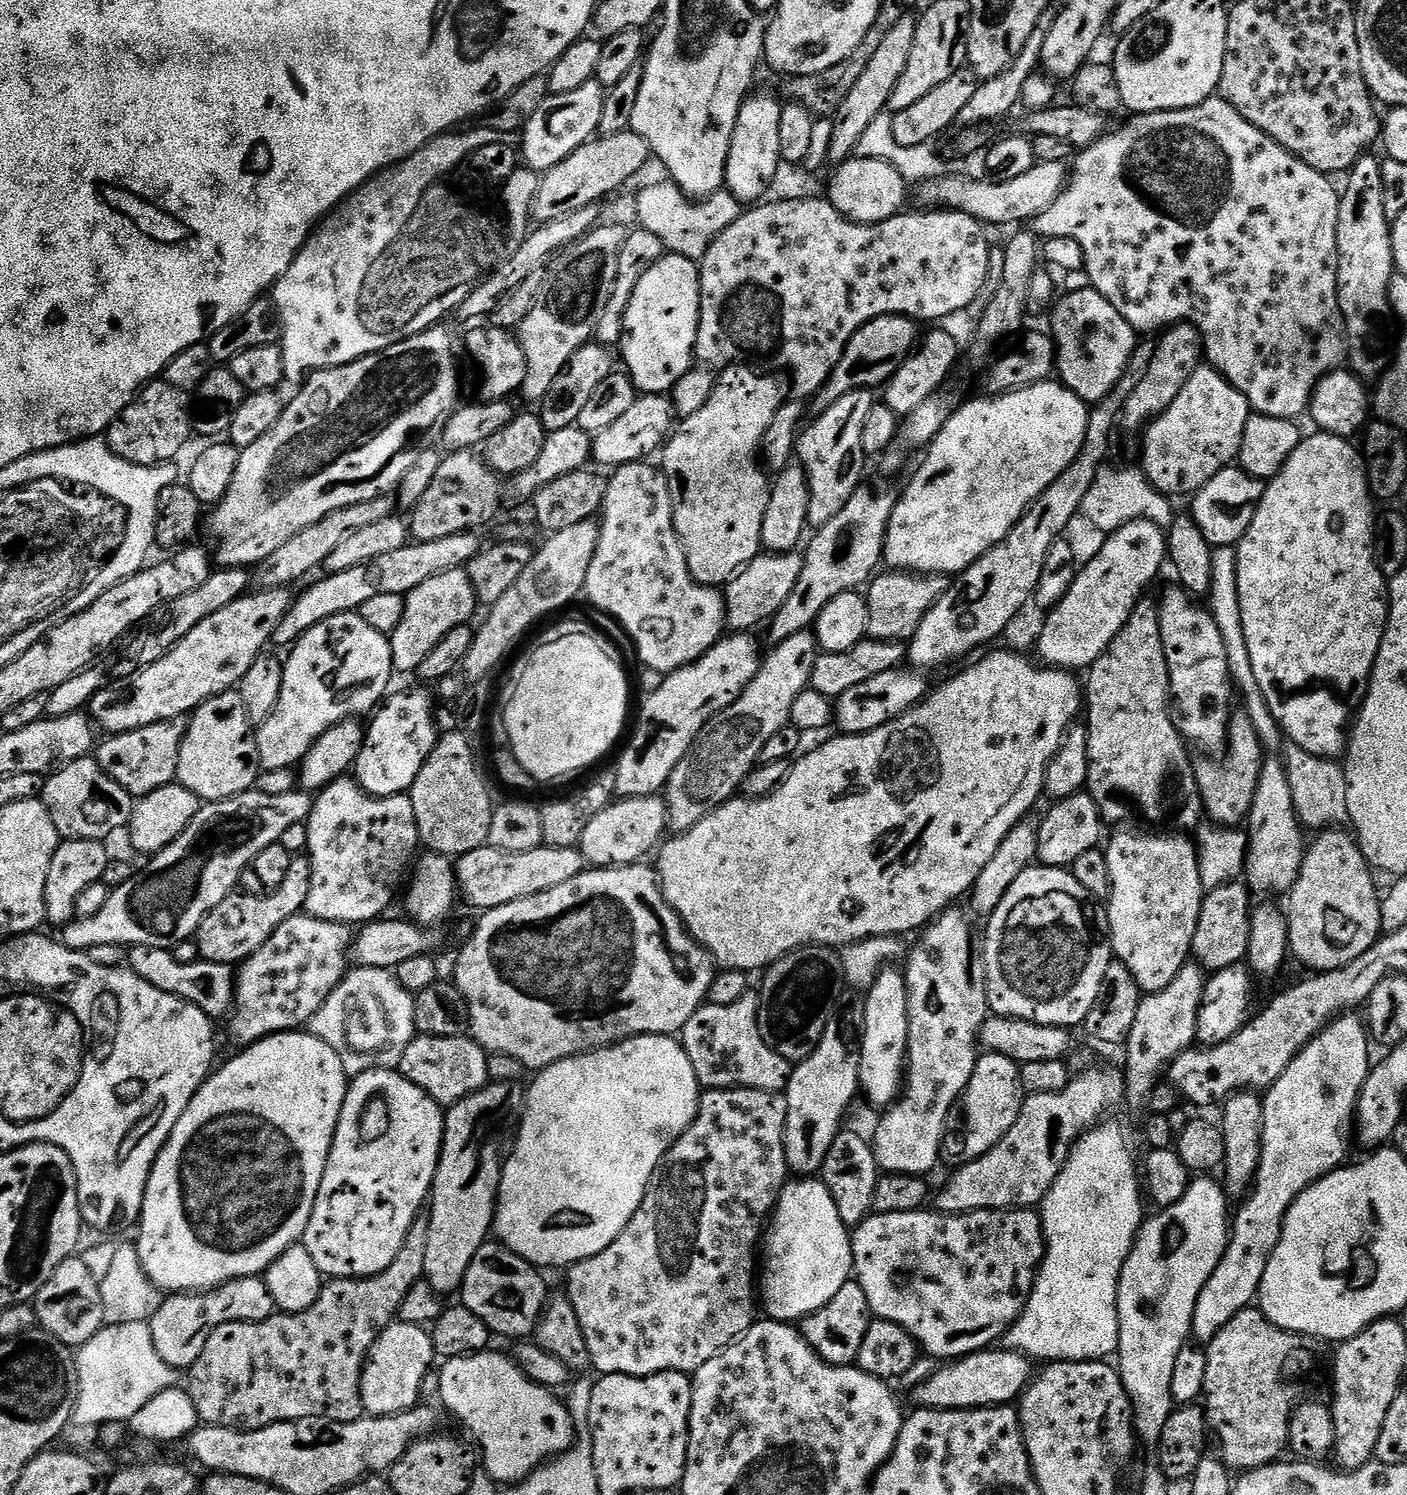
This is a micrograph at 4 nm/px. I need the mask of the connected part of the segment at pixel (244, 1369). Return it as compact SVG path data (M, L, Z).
M421 1214L417 1216L416 1221L413 1222L410 1226L410 1230L406 1234L406 1242L402 1242L402 1250L398 1250L398 1258L394 1258L394 1262L390 1262L390 1266L386 1266L386 1270L382 1270L373 1276L329 1279L327 1283L321 1287L314 1306L310 1306L306 1310L302 1310L301 1312L280 1312L279 1314L272 1315L268 1320L263 1320L261 1324L258 1322L230 1322L226 1326L218 1326L218 1330L214 1330L214 1334L210 1334L210 1338L206 1338L206 1346L202 1349L202 1354L198 1354L198 1362L194 1362L192 1367L187 1369L186 1372L186 1376L188 1376L186 1391L188 1397L192 1399L197 1417L199 1417L205 1425L213 1428L237 1428L240 1432L262 1430L266 1426L281 1422L333 1420L339 1424L345 1424L346 1422L354 1422L355 1420L361 1419L361 1417L365 1415L362 1398L360 1397L360 1379L362 1378L362 1370L364 1369L364 1360L374 1346L378 1334L382 1334L382 1330L389 1328L397 1317L399 1317L402 1298L406 1298L406 1294L410 1292L412 1287L414 1287L418 1281L424 1279L427 1229L427 1215Z

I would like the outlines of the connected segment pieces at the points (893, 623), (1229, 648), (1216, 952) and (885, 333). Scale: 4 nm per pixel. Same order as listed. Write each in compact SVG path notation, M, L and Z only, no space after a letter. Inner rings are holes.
M881 571L867 585L864 596L869 611L868 636L874 640L911 641L918 626L922 626L922 618L926 618L928 611L936 605L936 600L942 598L949 583L949 577L944 574Z
M1213 547L1212 549L1212 581L1206 597L1214 622L1218 622L1218 630L1222 630L1222 646L1226 646L1226 658L1230 666L1233 685L1244 695L1243 711L1254 725L1254 732L1264 750L1270 754L1283 751L1286 737L1270 714L1266 706L1265 696L1258 690L1258 678L1254 678L1254 666L1250 666L1250 650L1246 650L1246 633L1242 631L1242 610L1238 606L1238 558L1235 547Z
M1240 882L1220 885L1205 895L1192 943L1195 963L1199 964L1205 973L1226 970L1247 957L1250 942L1250 913L1254 907L1254 900L1251 898L1253 899L1249 889Z
M879 316L859 328L854 338L850 338L850 342L844 347L838 366L834 366L830 378L816 393L814 403L817 404L817 409L828 408L838 402L838 398L859 388L876 390L887 384L888 379L900 369L904 359L911 356L917 347L916 328L917 321L910 316Z

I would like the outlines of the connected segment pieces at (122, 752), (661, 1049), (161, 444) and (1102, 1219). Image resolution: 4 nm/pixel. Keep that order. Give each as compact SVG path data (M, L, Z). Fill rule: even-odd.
M179 716L154 722L150 726L142 726L138 730L109 735L101 744L99 741L94 759L102 771L111 780L118 782L118 786L125 788L131 796L145 796L176 780L178 750L182 750L188 722L188 716Z
M631 1036L621 1044L611 1044L609 1048L583 1052L580 1056L571 1056L554 1062L539 1069L533 1076L536 1077L528 1088L528 1101L524 1104L524 1117L520 1120L520 1133L516 1136L516 1145L502 1164L500 1197L496 1200L494 1236L505 1248L518 1253L523 1260L541 1270L547 1268L564 1270L586 1258L602 1254L602 1250L606 1250L606 1246L610 1246L610 1242L614 1242L614 1238L618 1238L618 1234L626 1230L630 1218L634 1218L638 1206L642 1206L642 1198L646 1194L654 1170L660 1165L660 1160L672 1149L675 1140L694 1122L702 1089L694 1074L694 1066L690 1066L690 1058L683 1043L670 1036Z
M157 378L151 384L144 385L140 393L126 406L126 410L122 410L120 417L111 424L106 433L106 443L109 450L123 460L152 468L156 464L175 461L177 459L175 456L183 450L188 435L191 437L193 432L189 397L183 392L174 390L174 386L170 386L163 378Z
M1101 1122L1095 1128L1088 1129L1083 1136L1077 1140L1072 1148L1072 1153L1068 1155L1068 1161L1064 1163L1063 1170L1058 1174L1054 1186L1046 1194L1044 1203L1039 1205L1038 1211L1040 1221L1044 1227L1044 1259L1040 1262L1040 1269L1036 1271L1036 1281L1032 1287L1032 1292L1028 1296L1026 1306L1022 1314L1002 1337L1002 1344L1005 1349L1013 1352L1022 1352L1025 1356L1036 1362L1055 1362L1058 1360L1104 1360L1108 1355L1115 1353L1120 1347L1120 1319L1118 1318L1118 1282L1122 1274L1122 1266L1126 1258L1132 1253L1132 1247L1136 1241L1136 1236L1140 1233L1140 1225L1146 1219L1146 1211L1140 1205L1142 1200L1142 1180L1138 1175L1138 1164L1132 1161L1132 1152L1128 1149L1128 1140L1124 1137L1124 1132L1116 1124Z

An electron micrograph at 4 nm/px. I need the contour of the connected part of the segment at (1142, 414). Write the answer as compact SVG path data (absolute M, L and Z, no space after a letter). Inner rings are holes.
M1192 324L1171 325L1155 343L1156 349L1154 356L1150 359L1149 369L1146 370L1142 382L1138 383L1134 392L1127 398L1123 410L1120 412L1119 423L1128 432L1138 431L1137 433L1139 433L1141 430L1147 429L1156 417L1161 416L1168 409L1170 402L1174 402L1174 398L1178 398L1178 394L1182 390L1182 386L1186 386L1190 374L1202 364L1200 331Z

